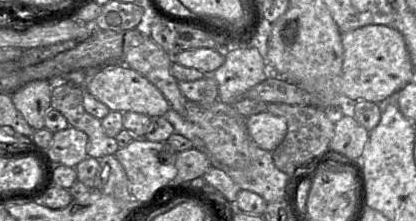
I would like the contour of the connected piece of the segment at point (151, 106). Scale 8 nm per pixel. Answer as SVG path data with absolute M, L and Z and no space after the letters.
M124 63L109 64L91 72L85 84L85 91L105 104L110 111L131 111L155 117L163 116L171 108L153 83Z

